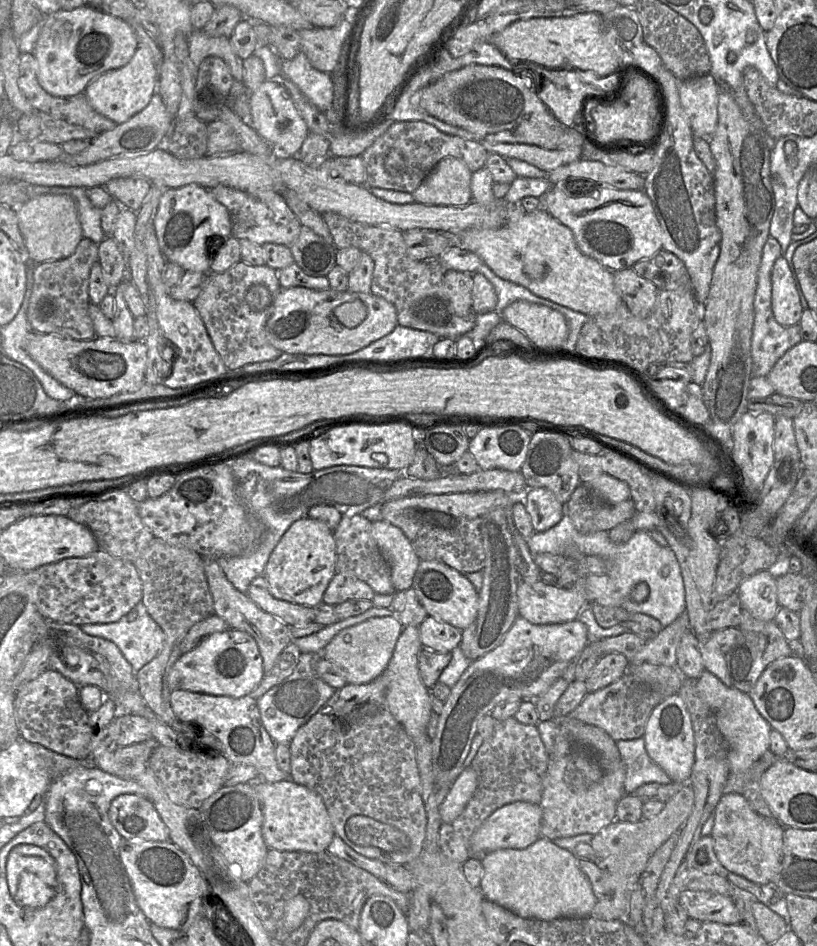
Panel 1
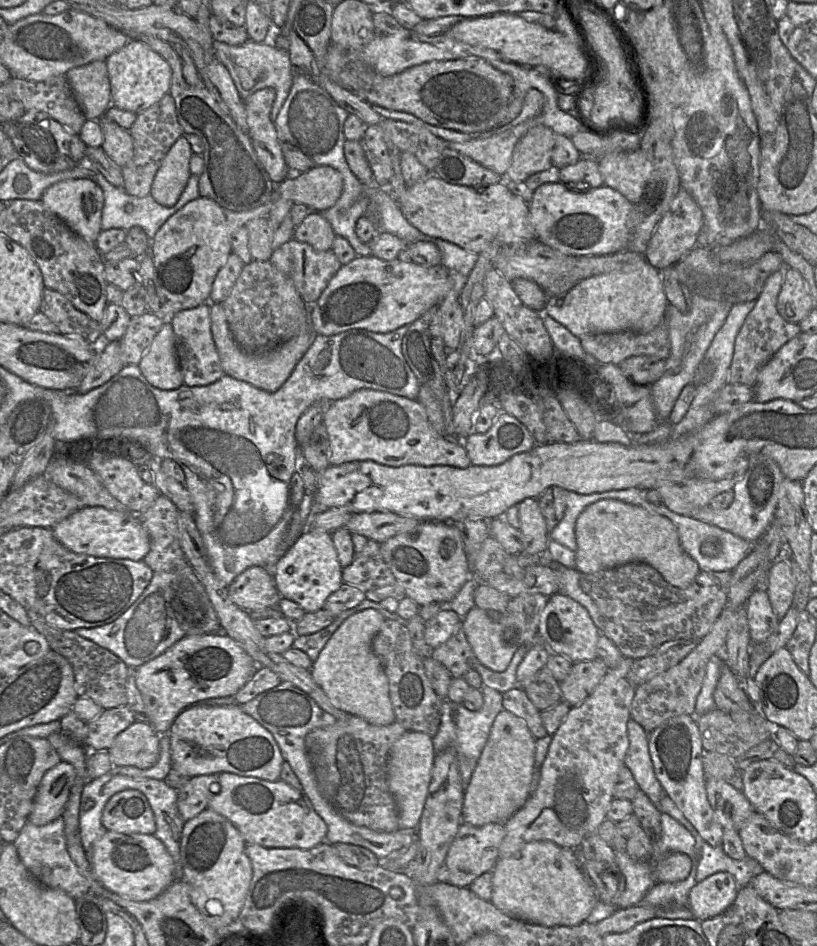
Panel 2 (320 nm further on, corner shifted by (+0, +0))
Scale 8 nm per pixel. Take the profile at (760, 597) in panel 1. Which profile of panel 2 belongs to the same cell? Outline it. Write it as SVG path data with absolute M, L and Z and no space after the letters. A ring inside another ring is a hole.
M756 588L744 606L753 644L763 644L779 623L765 588Z

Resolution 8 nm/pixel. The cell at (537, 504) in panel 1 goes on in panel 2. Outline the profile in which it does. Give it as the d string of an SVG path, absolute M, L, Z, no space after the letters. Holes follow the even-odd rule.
M527 498L518 506L524 553L537 554L548 549L550 535L536 498Z

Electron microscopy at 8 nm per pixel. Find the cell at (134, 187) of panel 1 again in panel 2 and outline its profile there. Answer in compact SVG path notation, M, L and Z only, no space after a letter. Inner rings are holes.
M105 115L98 121L103 132L102 150L118 167L124 167L134 156L133 139L129 131Z

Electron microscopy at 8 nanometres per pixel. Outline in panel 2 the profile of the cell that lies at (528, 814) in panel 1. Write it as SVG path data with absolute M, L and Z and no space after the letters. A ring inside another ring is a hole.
M462 823L445 858L444 879L451 885L469 888L476 878L493 870L499 860L499 848L504 836L504 824L488 823L474 826Z

